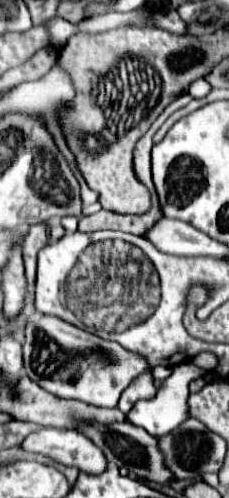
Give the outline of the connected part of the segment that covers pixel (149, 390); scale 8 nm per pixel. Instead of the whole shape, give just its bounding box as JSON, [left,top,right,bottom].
[118,371,156,413]

